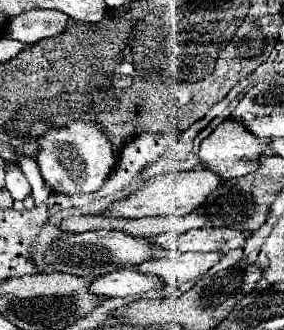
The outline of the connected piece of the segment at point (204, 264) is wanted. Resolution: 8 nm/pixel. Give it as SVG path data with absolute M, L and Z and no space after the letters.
M158 252L154 260L142 262L140 266L136 266L136 270L142 270L146 274L158 274L170 284L182 284L206 274L214 264L220 262L220 258L222 252L186 252L180 258Z

